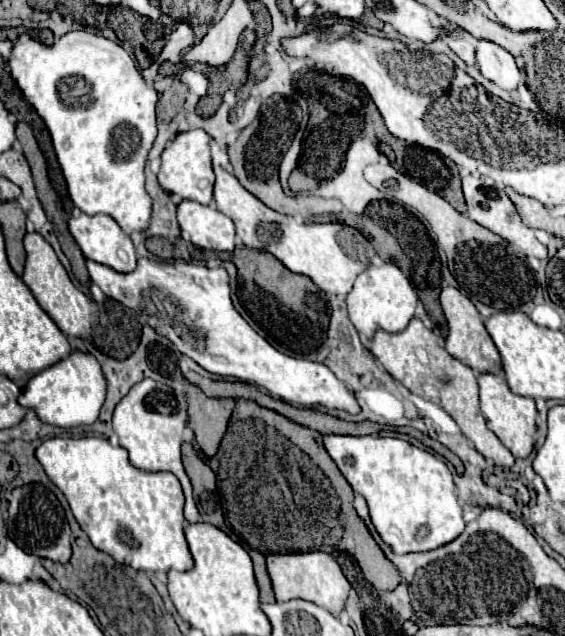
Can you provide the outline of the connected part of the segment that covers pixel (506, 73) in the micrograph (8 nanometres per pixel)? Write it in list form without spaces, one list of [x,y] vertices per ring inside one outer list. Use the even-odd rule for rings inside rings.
[[[477,40],[475,60],[485,78],[499,84],[505,90],[513,90],[521,82],[521,72],[515,66],[513,56],[495,42]]]

